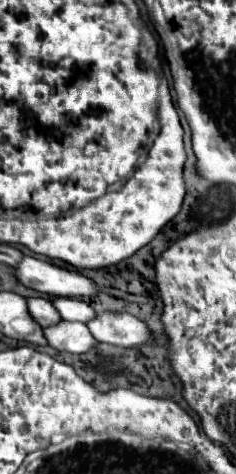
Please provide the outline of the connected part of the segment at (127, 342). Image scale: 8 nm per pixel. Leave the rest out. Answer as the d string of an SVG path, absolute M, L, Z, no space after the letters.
M104 312L88 322L88 328L96 340L120 348L140 348L142 344L150 344L150 340L154 340L152 330L130 314Z

